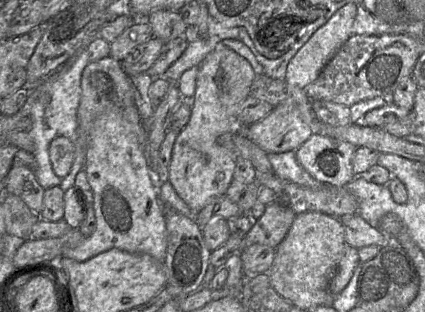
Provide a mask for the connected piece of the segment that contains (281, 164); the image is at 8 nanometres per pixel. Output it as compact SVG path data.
M295 151L283 153L267 153L267 158L272 165L274 173L281 179L318 190L325 186L311 176L297 161Z

